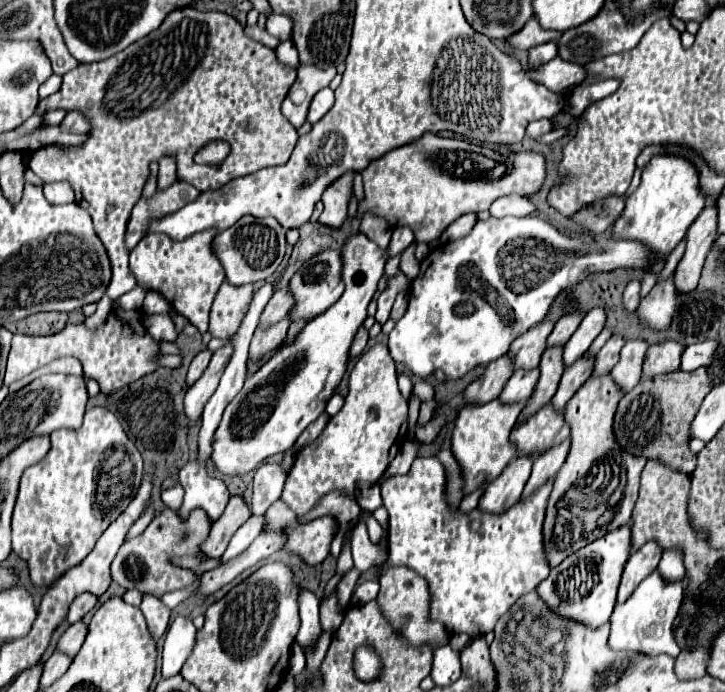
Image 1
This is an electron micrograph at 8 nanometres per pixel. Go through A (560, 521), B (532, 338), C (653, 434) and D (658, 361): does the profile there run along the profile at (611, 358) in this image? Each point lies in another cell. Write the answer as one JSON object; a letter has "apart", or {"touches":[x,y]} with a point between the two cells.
{"A":{"touches":[600,375]},"B":"apart","C":"apart","D":"apart"}

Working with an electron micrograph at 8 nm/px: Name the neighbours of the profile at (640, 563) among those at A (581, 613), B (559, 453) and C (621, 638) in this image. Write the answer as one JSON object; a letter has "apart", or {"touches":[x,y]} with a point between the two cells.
{"A":{"touches":[621,576]},"B":"apart","C":{"touches":[636,587]}}

